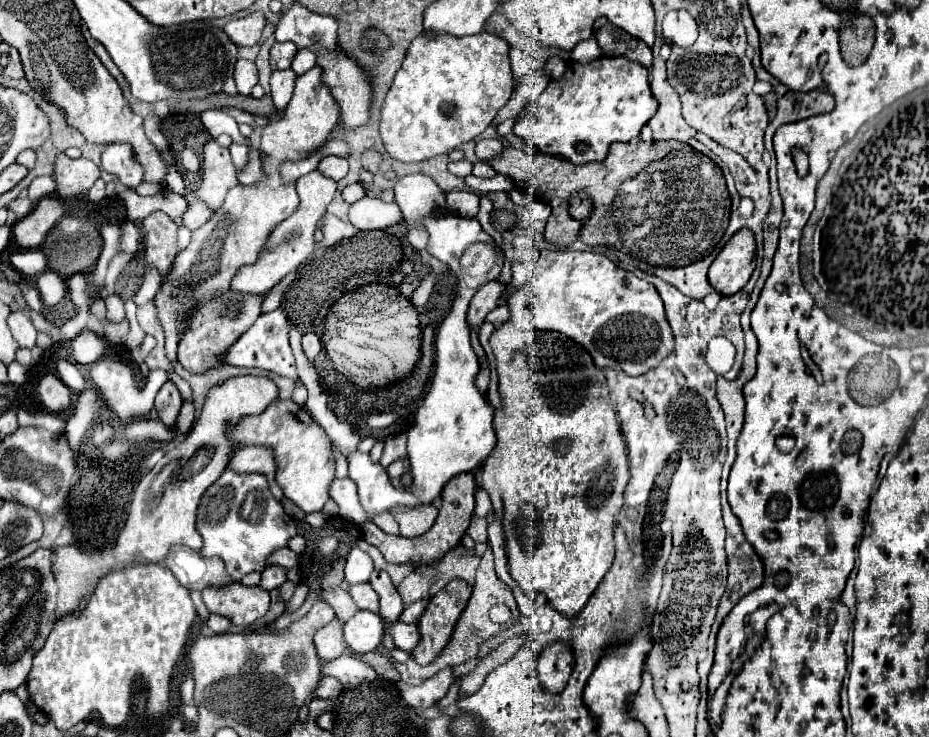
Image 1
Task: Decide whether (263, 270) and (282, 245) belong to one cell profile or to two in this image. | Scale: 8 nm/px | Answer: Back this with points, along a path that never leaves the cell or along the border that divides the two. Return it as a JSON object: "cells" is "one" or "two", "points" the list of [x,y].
{"cells":"one","points":[[280,263]]}

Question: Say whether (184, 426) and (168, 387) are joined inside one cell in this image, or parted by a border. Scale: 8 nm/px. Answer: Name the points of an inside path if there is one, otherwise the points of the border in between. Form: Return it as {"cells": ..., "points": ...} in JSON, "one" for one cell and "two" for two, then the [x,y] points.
{"cells":"two","points":[[174,430],[175,424],[177,424],[177,418],[179,416],[181,407],[185,404]]}

